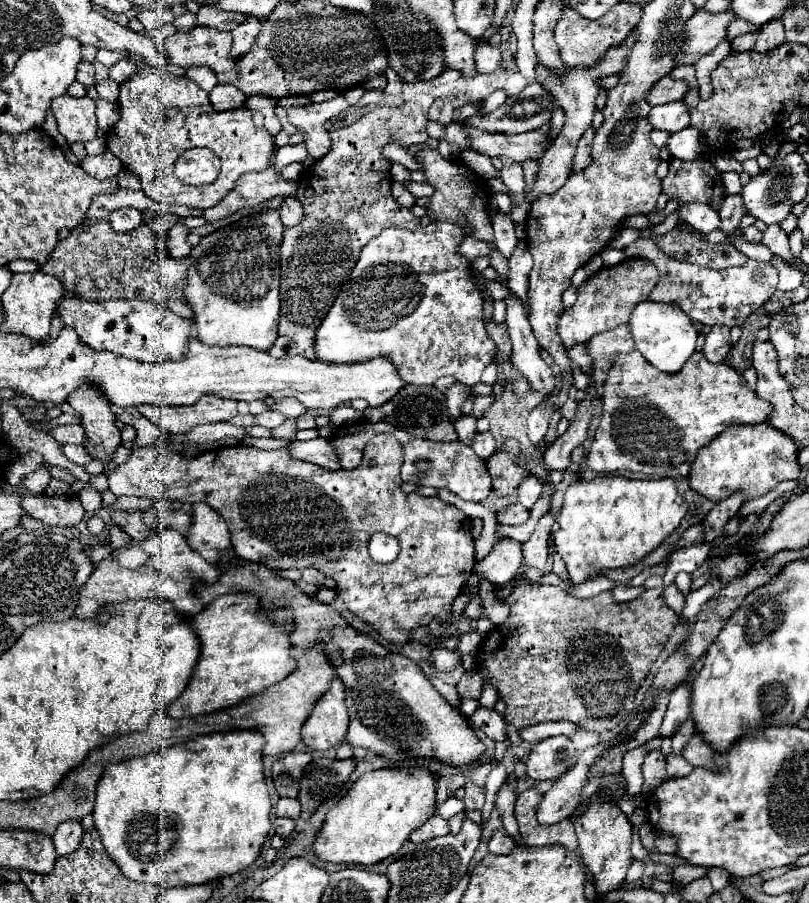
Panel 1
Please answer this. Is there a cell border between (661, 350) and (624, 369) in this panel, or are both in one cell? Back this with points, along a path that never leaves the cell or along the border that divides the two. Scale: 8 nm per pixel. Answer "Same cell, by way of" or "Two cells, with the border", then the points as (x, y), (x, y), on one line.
Two cells, with the border (635, 351), (641, 352), (649, 364), (658, 368), (661, 372), (669, 374), (680, 372), (683, 366), (688, 363), (689, 358), (696, 352)

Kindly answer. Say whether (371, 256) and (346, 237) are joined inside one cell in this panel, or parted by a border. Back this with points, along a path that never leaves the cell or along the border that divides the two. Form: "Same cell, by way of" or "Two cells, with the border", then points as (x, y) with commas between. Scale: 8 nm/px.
Two cells, with the border (343, 285), (343, 280), (346, 280), (353, 271), (361, 250), (372, 239), (380, 236), (381, 232), (384, 232), (386, 229), (399, 228)

